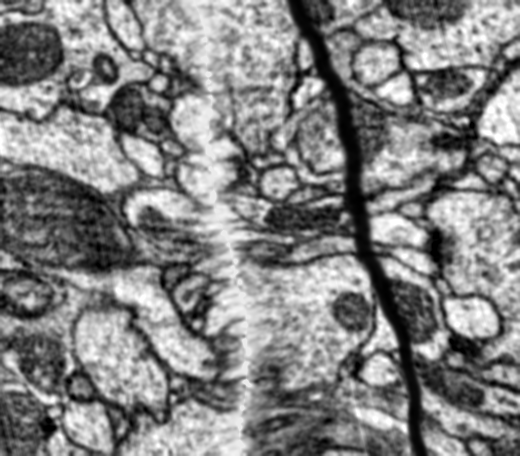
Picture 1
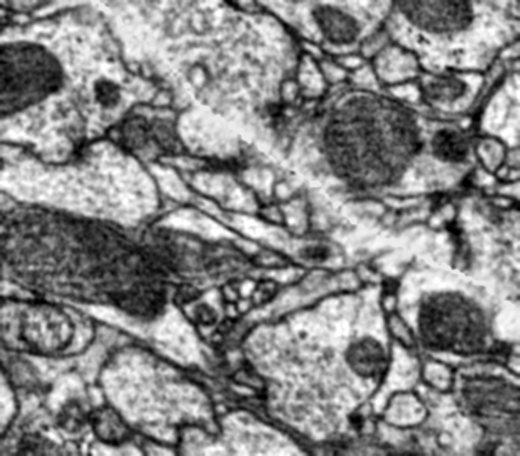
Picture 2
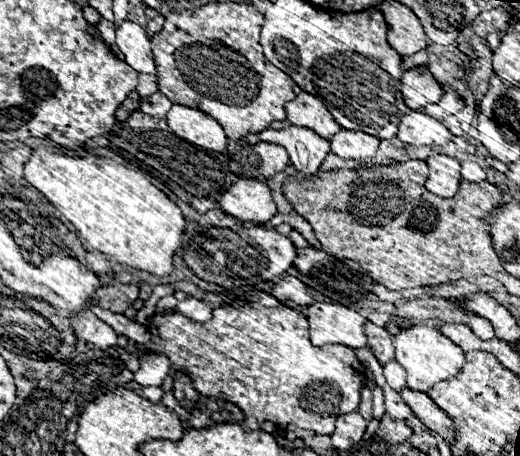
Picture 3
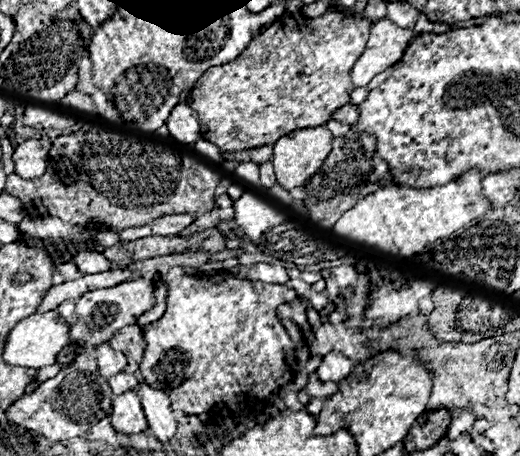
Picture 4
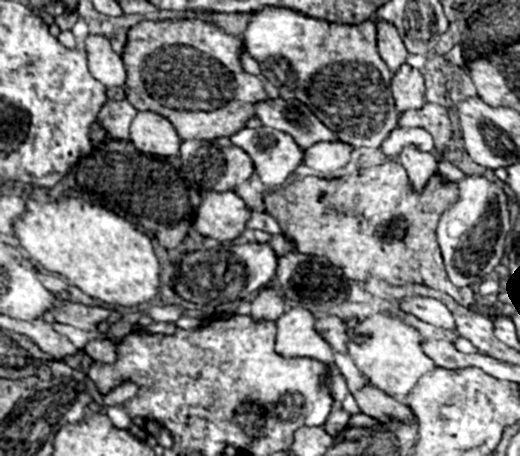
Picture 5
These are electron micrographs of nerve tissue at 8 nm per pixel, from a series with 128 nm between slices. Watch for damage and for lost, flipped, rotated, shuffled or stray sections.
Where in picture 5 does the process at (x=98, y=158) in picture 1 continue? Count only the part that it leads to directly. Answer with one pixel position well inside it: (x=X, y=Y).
(x=107, y=261)

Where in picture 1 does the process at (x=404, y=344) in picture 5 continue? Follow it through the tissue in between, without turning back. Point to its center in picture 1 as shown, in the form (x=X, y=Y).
(x=470, y=318)

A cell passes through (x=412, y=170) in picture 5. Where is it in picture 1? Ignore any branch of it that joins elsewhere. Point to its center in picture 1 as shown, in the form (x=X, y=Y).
(x=493, y=167)

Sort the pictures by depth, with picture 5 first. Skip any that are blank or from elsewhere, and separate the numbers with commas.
5, 3, 4, 2, 1

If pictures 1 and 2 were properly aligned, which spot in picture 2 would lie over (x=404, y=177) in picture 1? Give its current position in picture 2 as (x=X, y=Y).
(x=424, y=173)

